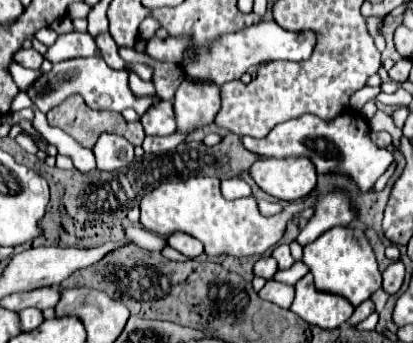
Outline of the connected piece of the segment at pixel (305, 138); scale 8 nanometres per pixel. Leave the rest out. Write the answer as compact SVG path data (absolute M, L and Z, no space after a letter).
M346 111L346 115L338 115L336 119L324 121L316 115L302 115L298 119L284 121L276 125L264 139L252 139L242 137L242 145L256 153L258 157L292 157L292 155L304 155L312 159L320 175L336 173L336 175L348 175L352 181L356 181L360 193L366 193L374 187L378 177L386 173L386 169L394 163L394 157L388 149L380 149L370 139L370 125L368 121L354 111Z

